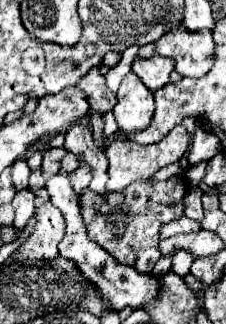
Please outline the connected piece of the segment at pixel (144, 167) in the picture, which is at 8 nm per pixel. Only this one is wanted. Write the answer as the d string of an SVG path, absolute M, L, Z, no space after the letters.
M183 125L173 127L173 131L169 131L159 143L153 143L153 145L139 145L139 143L129 141L129 139L113 141L105 149L105 155L107 155L107 161L109 161L109 169L107 169L109 191L123 191L123 187L127 187L129 183L133 183L141 177L155 175L161 167L165 167L169 163L177 163L185 155L187 149L189 149L189 133Z

